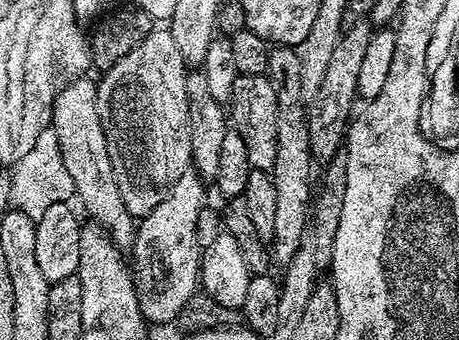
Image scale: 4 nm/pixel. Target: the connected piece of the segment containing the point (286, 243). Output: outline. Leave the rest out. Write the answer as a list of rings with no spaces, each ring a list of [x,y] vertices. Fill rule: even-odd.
[[[281,45],[272,48],[267,55],[266,79],[273,85],[277,97],[277,159],[269,171],[277,193],[277,207],[273,222],[273,239],[269,243],[269,257],[279,267],[287,266],[294,253],[304,244],[309,225],[309,204],[312,202],[313,158],[309,147],[309,131],[305,118],[305,103],[301,99],[301,63],[294,48]]]

